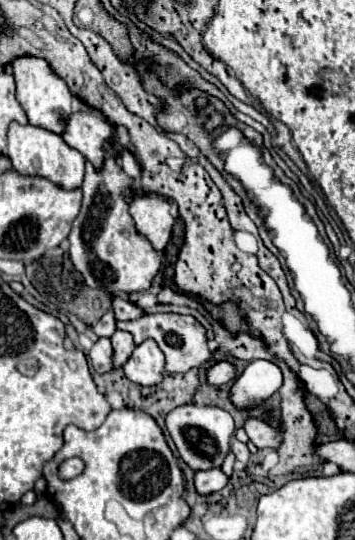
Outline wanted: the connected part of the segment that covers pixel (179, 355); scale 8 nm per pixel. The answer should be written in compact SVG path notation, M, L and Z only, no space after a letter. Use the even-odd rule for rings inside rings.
M177 313L143 315L141 319L135 319L135 321L119 321L117 329L133 333L135 343L141 343L147 337L155 339L159 349L165 353L165 359L167 359L165 371L169 373L181 373L193 367L205 367L211 361L211 351L207 347L207 331L193 315L177 315Z

